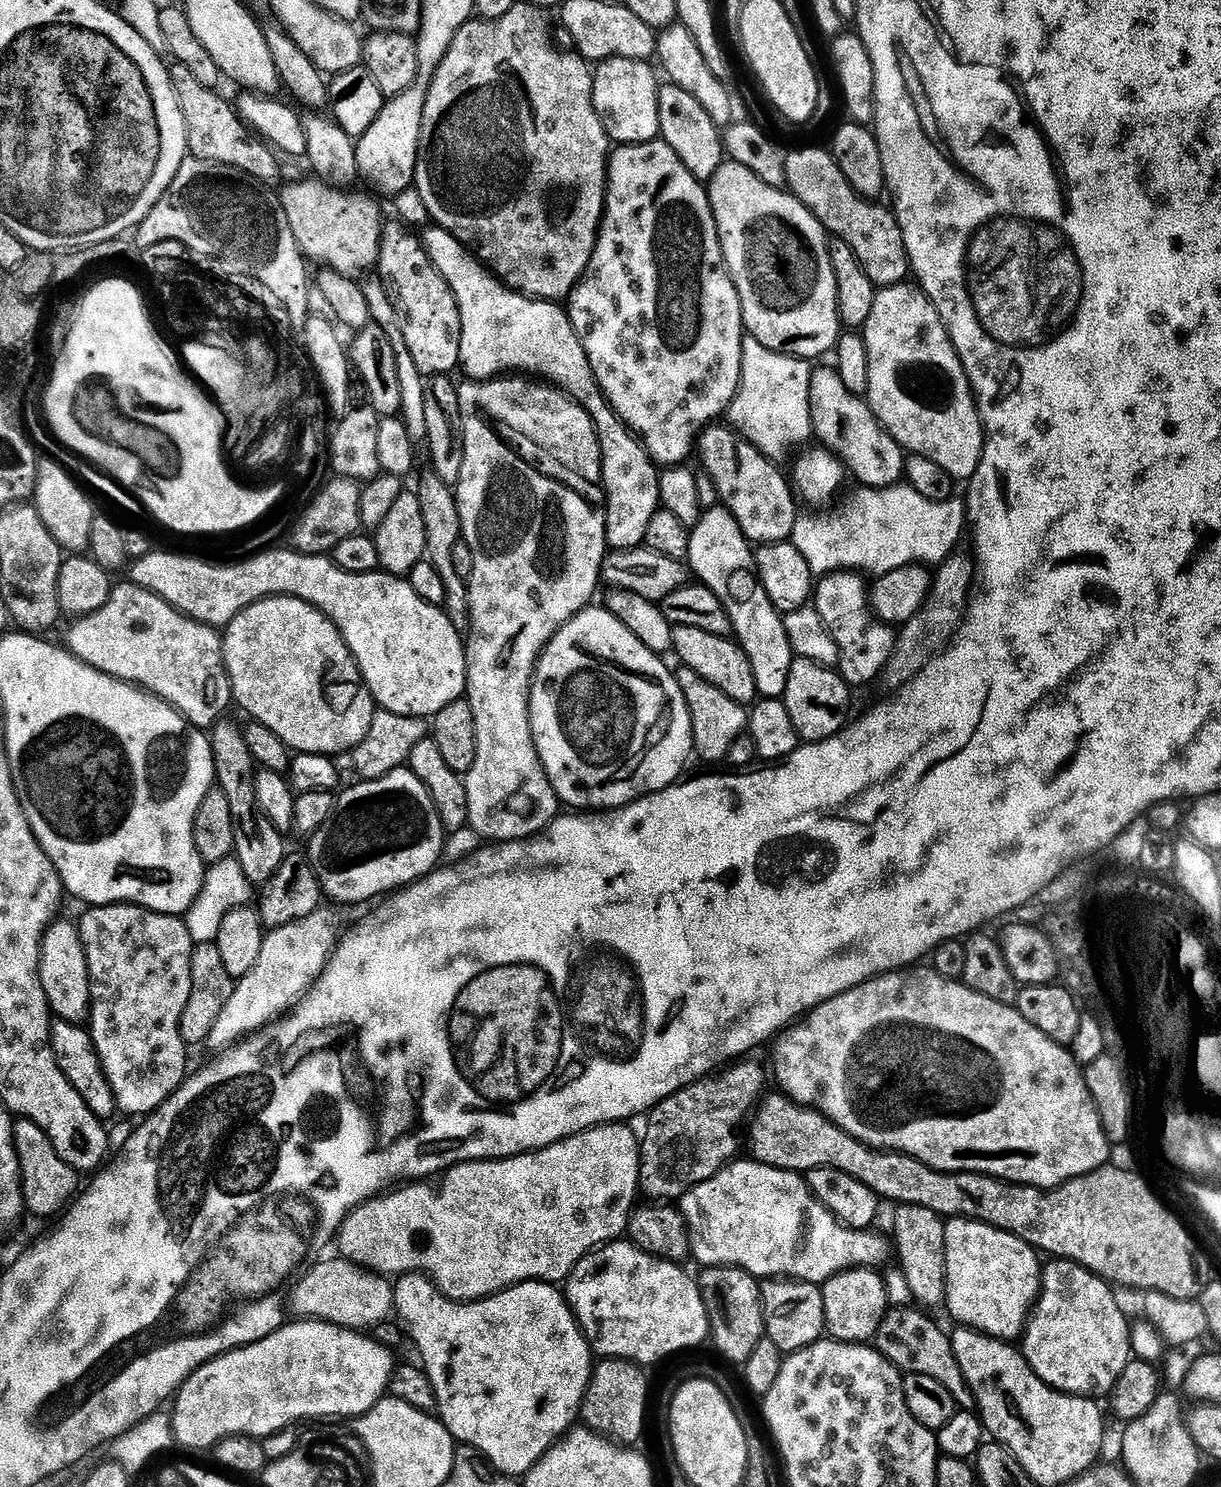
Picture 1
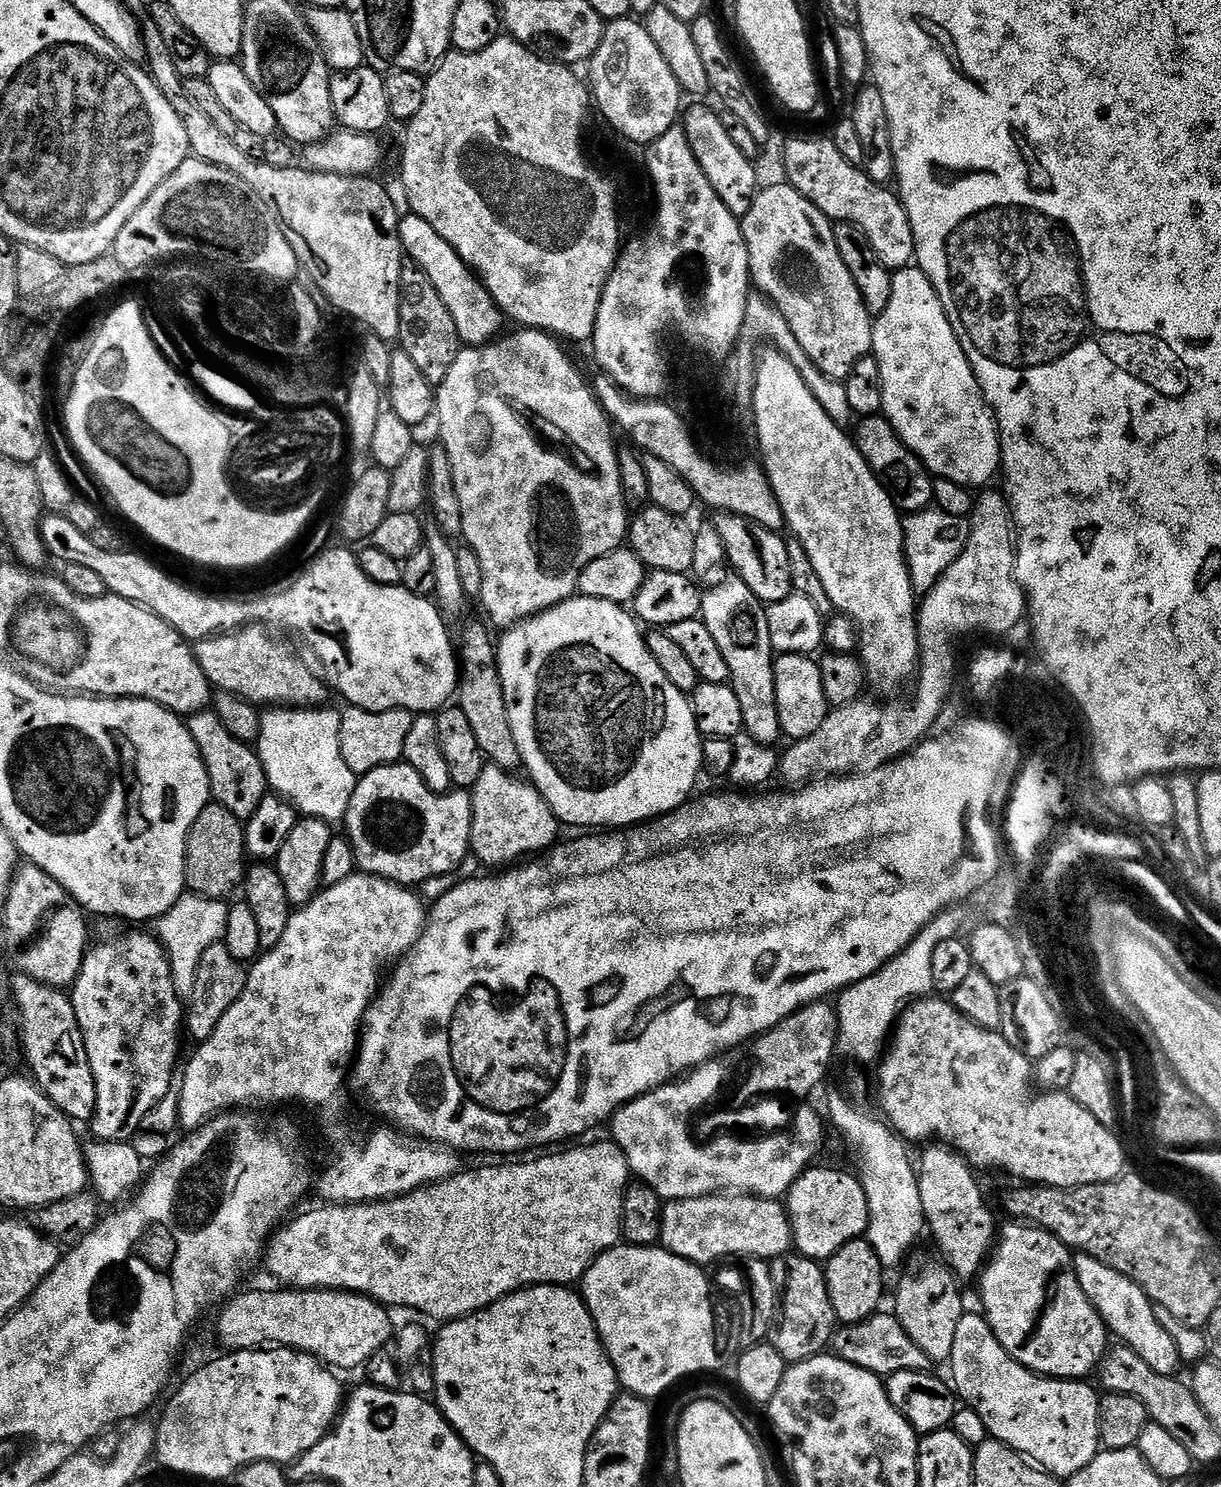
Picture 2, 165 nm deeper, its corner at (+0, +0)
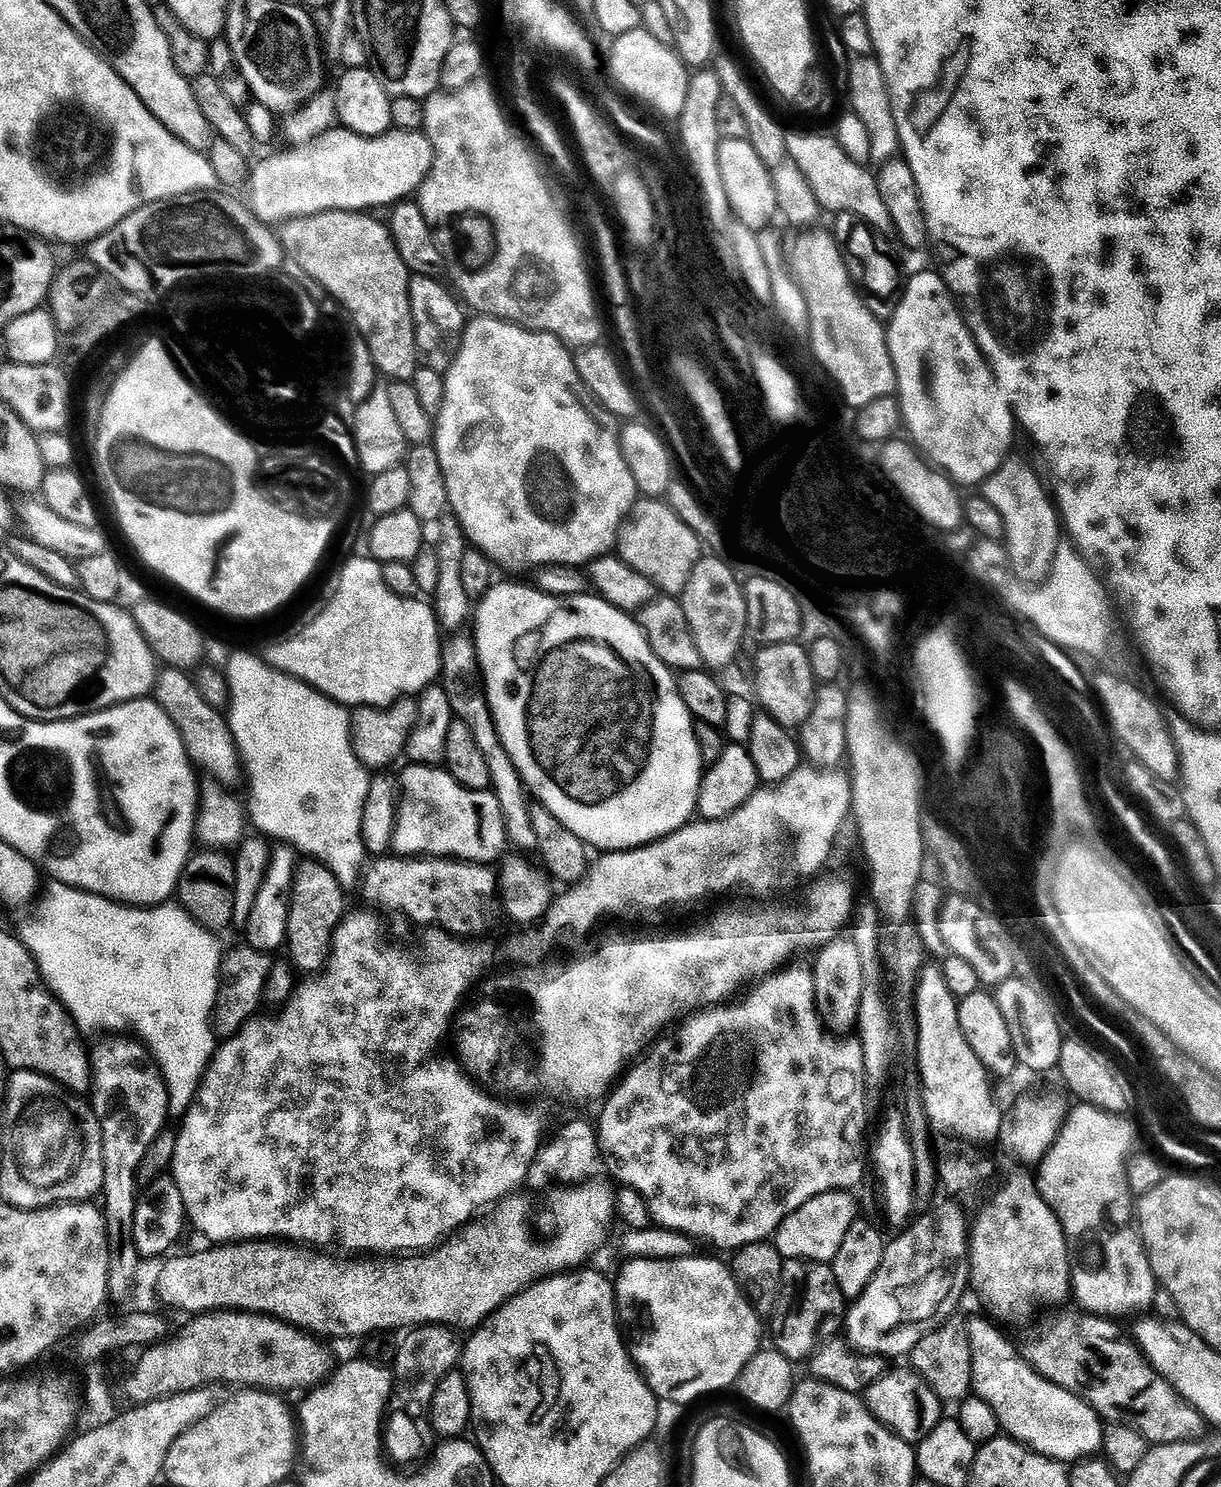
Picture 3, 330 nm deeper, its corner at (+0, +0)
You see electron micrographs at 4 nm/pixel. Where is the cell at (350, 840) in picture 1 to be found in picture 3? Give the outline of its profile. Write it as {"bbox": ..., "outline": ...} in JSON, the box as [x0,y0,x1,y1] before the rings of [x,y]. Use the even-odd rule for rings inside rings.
{"bbox":[391,763,510,865],"outline":[[[409,763],[407,767],[398,776],[400,793],[391,851],[400,858],[451,858],[495,865],[510,843],[494,792],[464,788],[440,766]]]}

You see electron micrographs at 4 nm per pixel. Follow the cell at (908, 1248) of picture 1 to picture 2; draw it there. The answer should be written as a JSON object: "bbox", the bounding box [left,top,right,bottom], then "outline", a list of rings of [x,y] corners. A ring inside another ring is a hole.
{"bbox":[894,1263,966,1362],"outline":[[[947,1263],[928,1264],[925,1268],[917,1270],[913,1276],[904,1276],[900,1280],[900,1285],[896,1288],[896,1308],[894,1315],[900,1320],[908,1336],[918,1344],[932,1362],[944,1360],[951,1361],[952,1351],[954,1350],[954,1337],[958,1330],[958,1322],[966,1314],[964,1308],[964,1296],[960,1293],[961,1281],[955,1272],[948,1267]]]}

